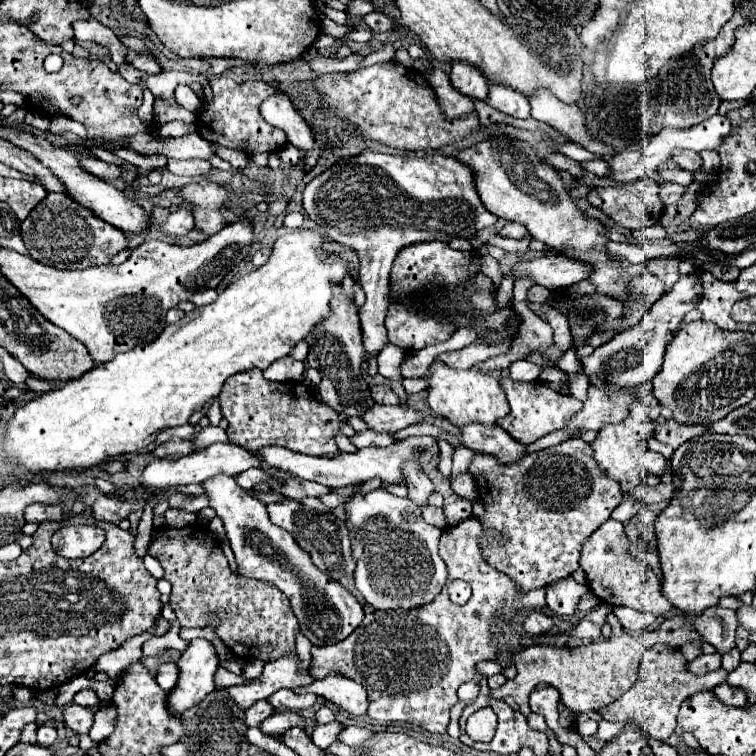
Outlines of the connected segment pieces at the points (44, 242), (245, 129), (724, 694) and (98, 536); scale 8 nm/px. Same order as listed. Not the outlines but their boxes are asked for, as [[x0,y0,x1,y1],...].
[[21,192,129,270],[197,76,287,154],[713,682,747,708],[53,526,105,558]]

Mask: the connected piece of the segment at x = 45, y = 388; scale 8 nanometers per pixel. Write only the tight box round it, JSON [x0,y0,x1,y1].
[25,376,57,394]

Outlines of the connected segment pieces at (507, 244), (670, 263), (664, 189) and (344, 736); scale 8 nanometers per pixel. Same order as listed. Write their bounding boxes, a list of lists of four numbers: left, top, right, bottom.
[[489,234,533,252],[647,258,679,292],[658,181,687,204],[339,726,373,746]]

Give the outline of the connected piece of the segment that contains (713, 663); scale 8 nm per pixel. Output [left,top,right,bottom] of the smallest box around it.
[687,654,721,674]

